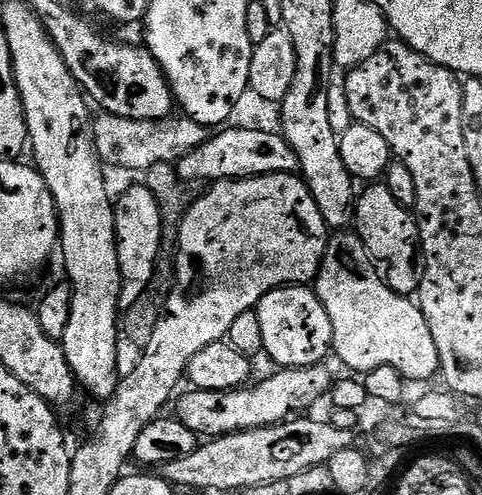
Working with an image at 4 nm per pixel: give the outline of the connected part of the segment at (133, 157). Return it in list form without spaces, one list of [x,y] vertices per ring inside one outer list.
[[[104,112],[96,116],[93,121],[93,140],[95,153],[104,166],[116,165],[119,169],[151,169],[154,165],[174,166],[185,155],[197,151],[213,133],[210,128],[197,123],[193,118],[186,115],[170,115],[160,121],[138,121],[131,118],[119,118],[117,115]]]

